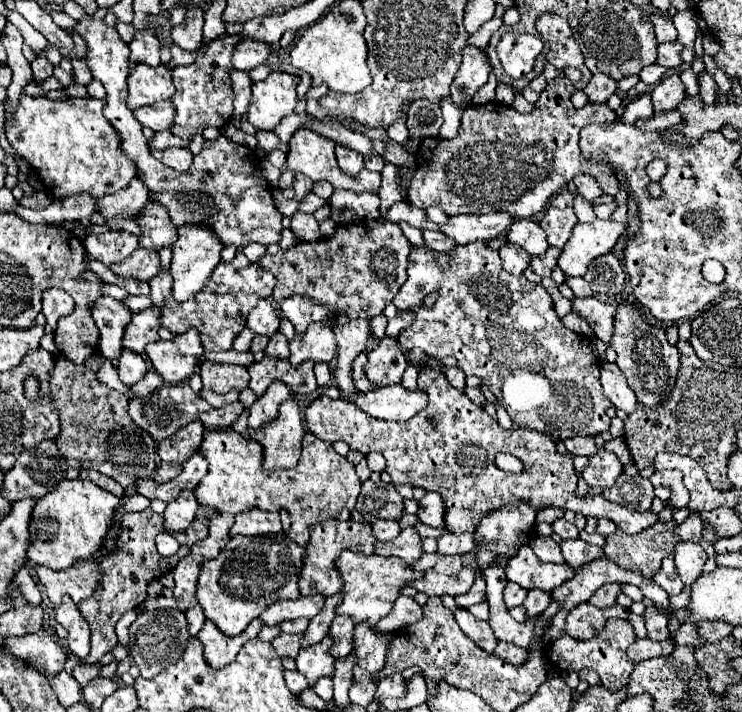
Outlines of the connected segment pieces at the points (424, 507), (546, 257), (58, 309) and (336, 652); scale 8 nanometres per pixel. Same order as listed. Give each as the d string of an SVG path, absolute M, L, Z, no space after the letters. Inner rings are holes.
M430 491L418 501L418 505L420 505L420 509L418 509L416 517L420 519L420 523L440 529L442 527L442 517L444 517L444 513L442 513L442 497L438 497L438 493Z
M548 247L548 253L544 253L542 257L538 257L538 259L532 257L532 259L530 259L532 271L538 273L540 277L550 277L552 269L554 269L556 263L558 263L560 253L562 253L562 249L558 249L558 247Z
M46 289L46 293L42 295L42 313L46 317L46 333L54 333L56 331L56 323L60 317L72 313L74 309L74 301L68 293L64 293L62 289Z
M334 617L332 625L330 625L330 637L332 637L332 647L330 647L330 655L334 659L344 659L350 655L350 641L352 641L352 621L350 617Z

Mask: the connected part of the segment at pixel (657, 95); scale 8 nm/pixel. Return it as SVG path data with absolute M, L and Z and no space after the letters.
M672 73L672 75L664 77L658 85L654 85L650 95L652 95L654 111L664 113L664 111L672 111L678 107L678 103L686 97L686 87L680 81L680 77L676 73Z

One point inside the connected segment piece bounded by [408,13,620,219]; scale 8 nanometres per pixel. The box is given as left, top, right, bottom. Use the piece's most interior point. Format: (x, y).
(501, 160)

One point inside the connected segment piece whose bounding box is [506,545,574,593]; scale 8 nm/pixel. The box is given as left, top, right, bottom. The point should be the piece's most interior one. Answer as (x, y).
(526, 569)

